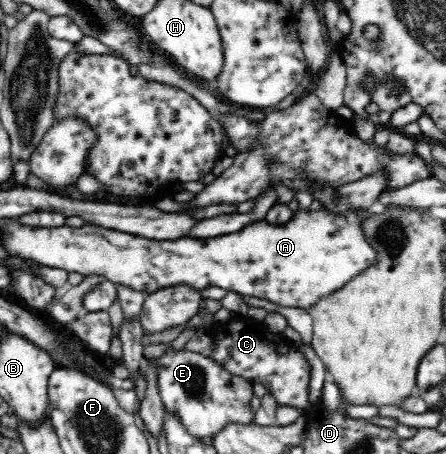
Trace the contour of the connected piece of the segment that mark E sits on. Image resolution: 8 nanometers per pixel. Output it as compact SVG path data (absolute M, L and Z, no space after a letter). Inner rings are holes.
M167 347L165 353L156 359L156 381L167 412L171 412L179 423L183 423L185 430L195 437L211 438L229 423L249 424L253 423L255 414L251 408L253 398L253 386L251 381L237 375L229 374L225 366L203 353L194 353L186 350L185 347L179 351Z

